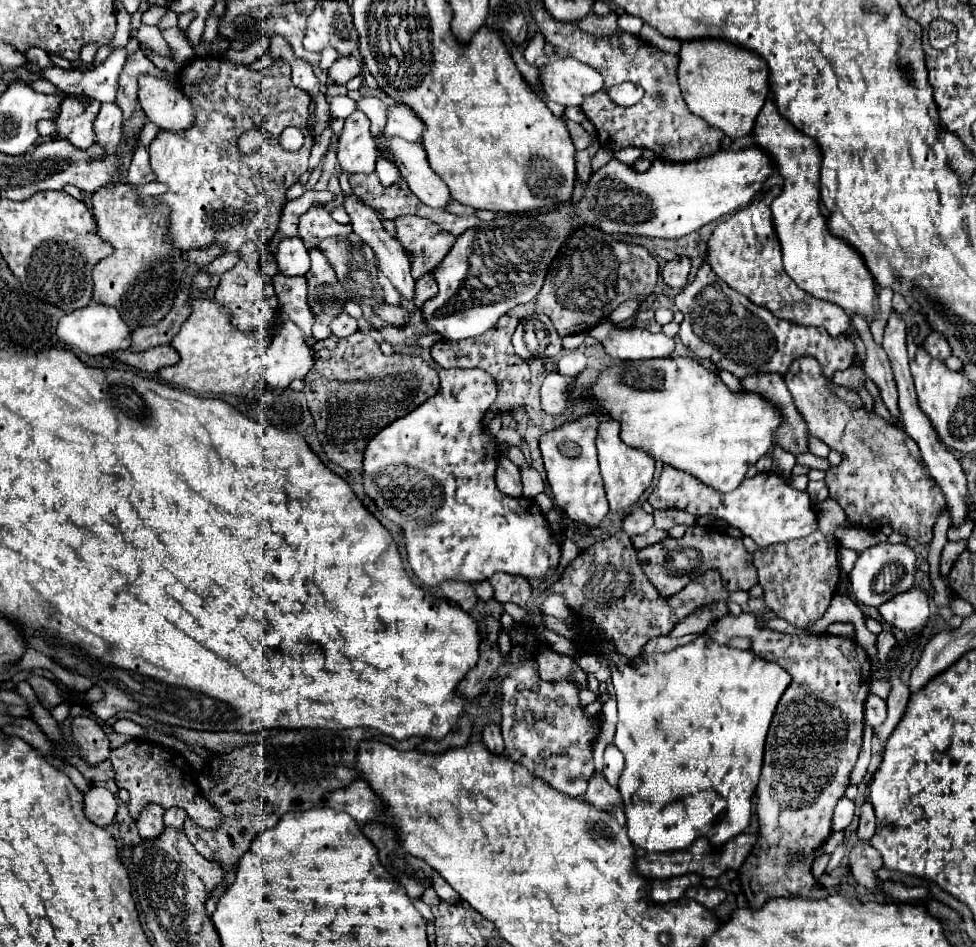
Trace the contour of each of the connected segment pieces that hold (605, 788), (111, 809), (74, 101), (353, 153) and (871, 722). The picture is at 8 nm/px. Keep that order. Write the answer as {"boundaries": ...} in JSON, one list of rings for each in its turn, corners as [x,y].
{"boundaries":[[[[595,772],[589,780],[589,788],[587,792],[581,796],[583,802],[587,804],[593,804],[595,808],[603,810],[603,812],[609,812],[613,814],[615,808],[623,808],[623,800],[619,796],[619,790],[613,788],[611,784],[607,784],[607,780],[603,780],[603,774],[601,772]]],[[[91,786],[87,792],[81,794],[83,794],[83,812],[87,820],[95,822],[97,826],[107,826],[113,822],[117,812],[117,802],[107,788]]],[[[65,98],[61,104],[61,114],[55,118],[57,138],[69,140],[79,150],[89,148],[95,142],[93,120],[100,106],[97,100],[91,100],[91,104],[85,106],[81,98]]],[[[355,110],[347,120],[339,136],[337,162],[347,174],[371,174],[377,162],[377,142],[369,130],[371,122],[363,112]]],[[[869,694],[865,700],[865,724],[867,726],[875,726],[875,724],[883,724],[887,718],[887,704],[885,700],[881,700],[875,694]]]]}

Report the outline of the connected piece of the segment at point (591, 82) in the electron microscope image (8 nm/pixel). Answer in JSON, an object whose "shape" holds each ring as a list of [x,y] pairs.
{"shape":[[[551,58],[551,62],[541,68],[541,82],[543,82],[547,98],[563,106],[581,106],[585,96],[599,92],[603,88],[601,74],[595,72],[595,68],[581,64],[575,58]]]}

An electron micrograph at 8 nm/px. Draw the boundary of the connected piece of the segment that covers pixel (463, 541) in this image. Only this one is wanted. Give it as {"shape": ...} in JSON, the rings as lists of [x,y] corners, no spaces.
{"shape":[[[449,368],[449,370],[439,370],[439,380],[441,380],[441,388],[435,396],[431,396],[429,400],[425,400],[419,408],[415,408],[413,412],[409,412],[407,416],[395,420],[393,424],[389,424],[387,428],[383,428],[373,440],[369,440],[367,450],[365,450],[365,458],[363,458],[363,486],[365,492],[375,500],[379,512],[383,516],[387,516],[389,520],[397,522],[403,532],[405,532],[405,544],[407,544],[407,560],[409,566],[413,570],[413,574],[427,586],[437,586],[443,580],[459,580],[459,582],[481,582],[481,580],[489,580],[495,572],[507,572],[511,576],[523,576],[527,580],[539,580],[543,576],[547,576],[549,570],[555,570],[559,566],[561,560],[561,546],[553,536],[553,530],[549,526],[549,522],[545,520],[539,504],[533,498],[511,498],[505,496],[503,492],[499,492],[499,488],[495,486],[495,468],[497,468],[497,458],[499,458],[499,450],[497,450],[497,442],[495,438],[489,434],[489,430],[483,426],[483,412],[495,402],[497,398],[497,388],[495,388],[495,380],[491,380],[491,376],[487,376],[487,372],[483,372],[481,368]]]}

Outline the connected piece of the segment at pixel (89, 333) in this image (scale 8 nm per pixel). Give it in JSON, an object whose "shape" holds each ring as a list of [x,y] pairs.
{"shape":[[[91,302],[87,308],[75,310],[71,314],[65,314],[55,330],[59,342],[71,346],[73,350],[81,350],[89,356],[97,356],[97,354],[107,354],[113,350],[125,350],[131,344],[131,330],[127,328],[127,324],[121,320],[119,312],[111,306],[99,304],[99,302]]]}

